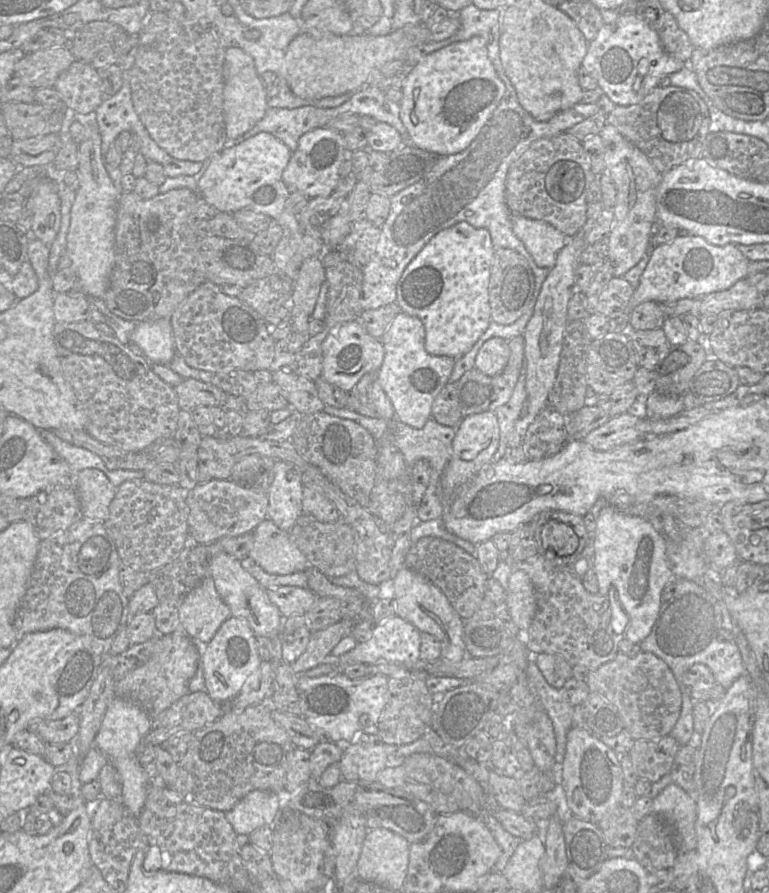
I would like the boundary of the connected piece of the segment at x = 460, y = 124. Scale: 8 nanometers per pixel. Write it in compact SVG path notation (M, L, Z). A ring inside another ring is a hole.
M473 36L423 57L410 68L402 86L402 93L399 103L400 118L414 146L438 156L448 156L464 151L478 136L502 99L505 85L488 57L484 39Z

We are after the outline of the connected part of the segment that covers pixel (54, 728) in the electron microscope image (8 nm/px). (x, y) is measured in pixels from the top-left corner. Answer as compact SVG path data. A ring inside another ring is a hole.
M78 712L60 720L33 720L27 731L39 736L46 744L63 744L77 739L80 729Z

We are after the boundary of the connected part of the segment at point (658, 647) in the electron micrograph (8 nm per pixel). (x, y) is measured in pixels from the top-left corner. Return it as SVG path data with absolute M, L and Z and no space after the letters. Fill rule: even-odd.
M676 579L672 597L661 603L660 611L650 634L641 641L641 651L650 652L662 659L674 674L682 693L680 716L670 735L682 745L691 741L694 733L693 711L695 700L683 684L685 672L694 664L707 665L712 671L716 683L726 690L746 669L734 640L720 641L718 632L723 629L723 616L717 606L717 599L696 582L687 579Z

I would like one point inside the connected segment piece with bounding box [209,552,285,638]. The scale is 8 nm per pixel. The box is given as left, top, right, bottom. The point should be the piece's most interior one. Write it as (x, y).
(246, 598)

